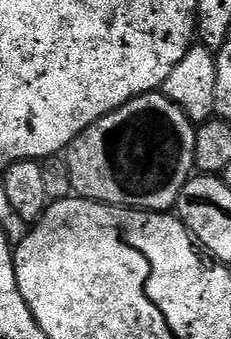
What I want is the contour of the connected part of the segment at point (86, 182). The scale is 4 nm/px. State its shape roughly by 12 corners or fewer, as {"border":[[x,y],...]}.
{"border":[[163,92],[98,119],[66,150],[79,196],[168,211],[196,129]]}

